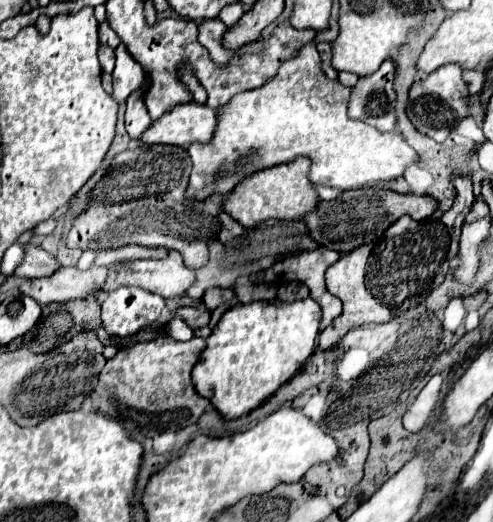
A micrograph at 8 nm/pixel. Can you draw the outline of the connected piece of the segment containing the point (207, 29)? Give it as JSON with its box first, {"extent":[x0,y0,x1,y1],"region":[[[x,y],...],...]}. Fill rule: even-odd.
{"extent":[198,18,236,64],"region":[[[218,18],[214,20],[204,20],[198,24],[198,42],[208,48],[212,60],[216,64],[228,64],[228,60],[236,54],[236,52],[230,52],[226,48],[222,48],[222,36],[224,36],[224,30],[226,30],[226,24],[220,22]]]}

